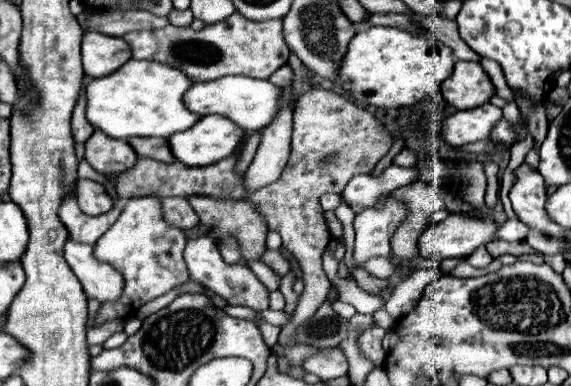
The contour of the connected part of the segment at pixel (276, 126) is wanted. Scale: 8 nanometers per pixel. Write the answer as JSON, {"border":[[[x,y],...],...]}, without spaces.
{"border":[[[284,90],[284,106],[280,108],[272,124],[264,128],[256,156],[244,174],[246,192],[254,192],[262,186],[276,182],[290,156],[290,136],[292,136],[290,90]]]}

